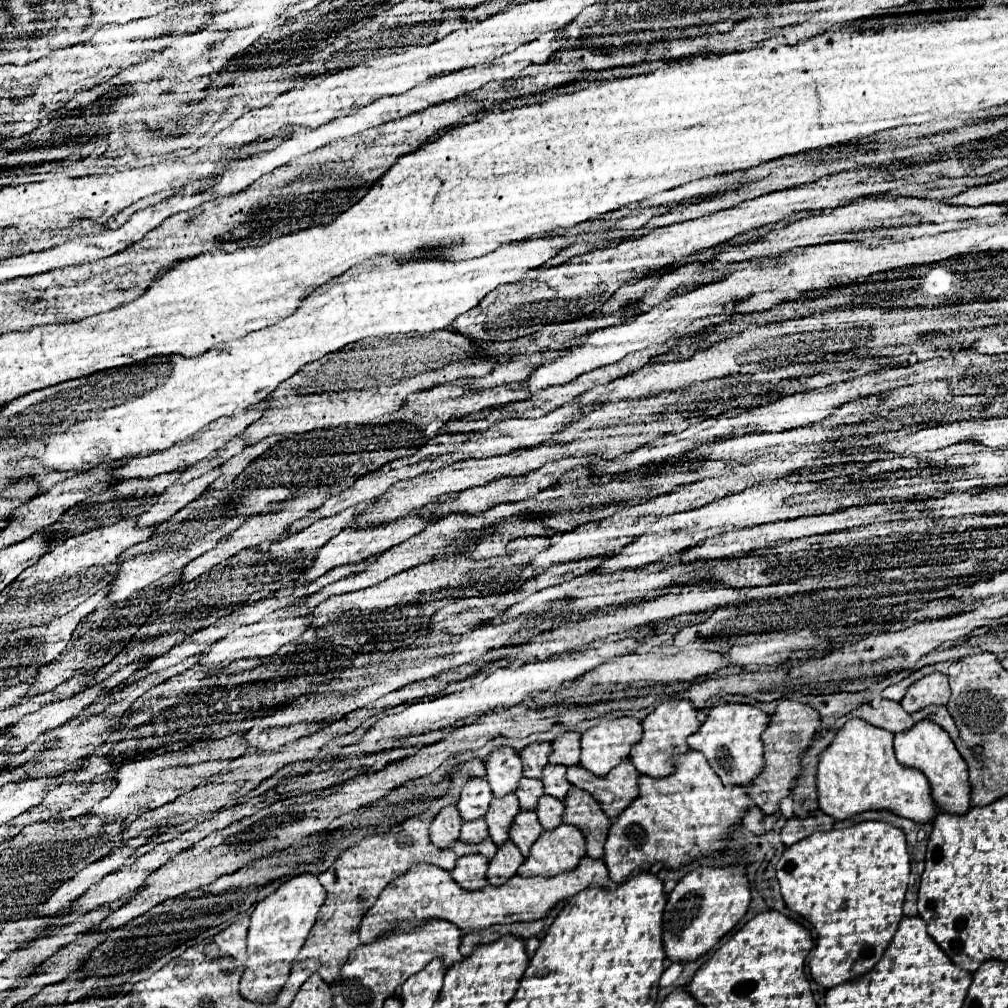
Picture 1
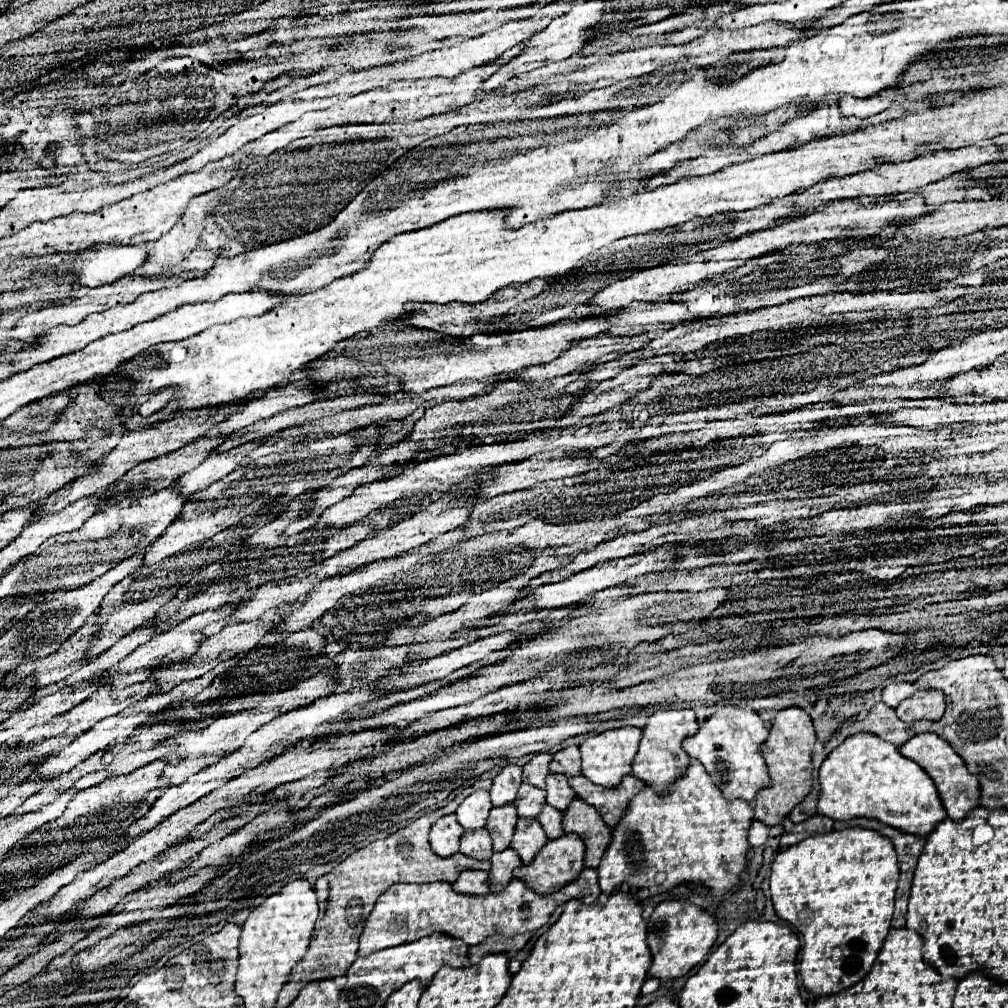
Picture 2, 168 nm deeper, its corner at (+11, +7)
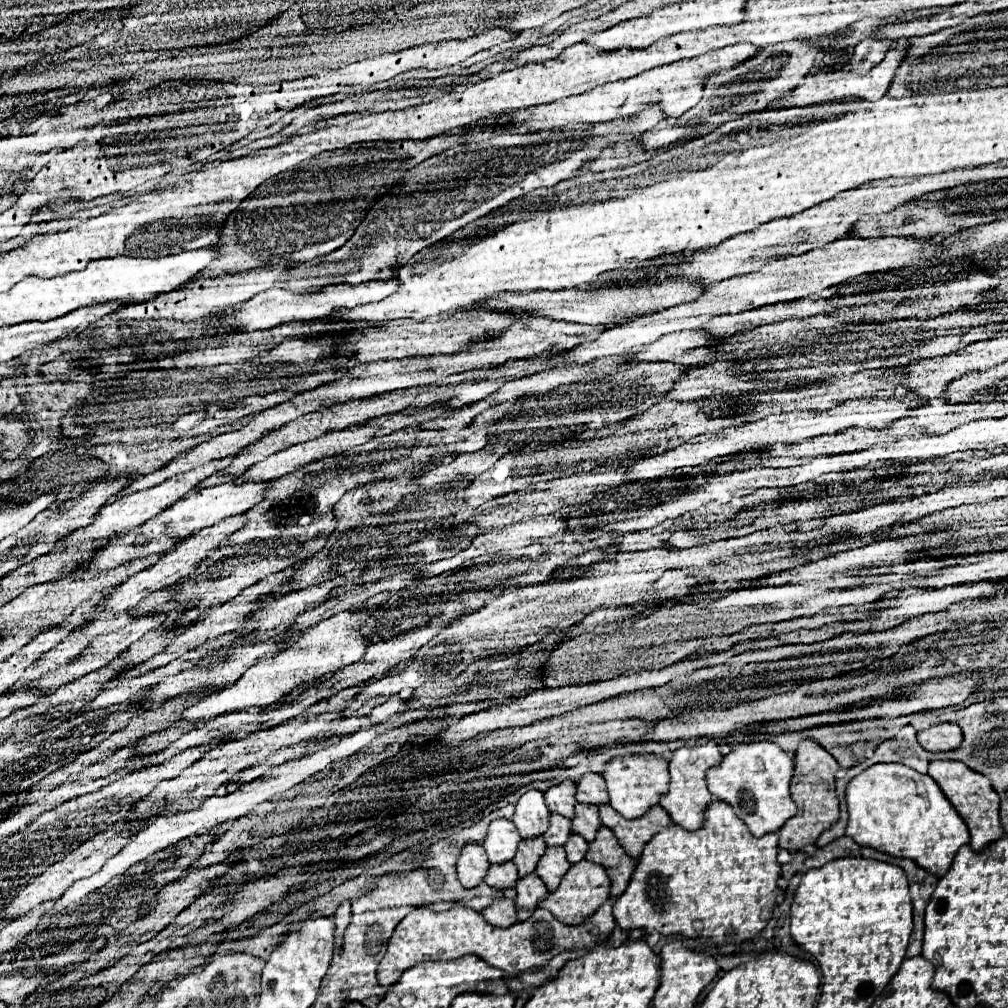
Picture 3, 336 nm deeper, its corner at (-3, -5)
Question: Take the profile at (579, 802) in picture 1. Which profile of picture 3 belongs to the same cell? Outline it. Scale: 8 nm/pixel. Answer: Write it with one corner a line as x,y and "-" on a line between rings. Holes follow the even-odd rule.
601,826
597,830
595,840
589,842
589,850
585,858
605,868
611,880
611,896
613,898
621,896
623,890
627,888
627,882
631,878
631,872
635,870
637,860
623,850
619,840
613,836
613,832
607,826

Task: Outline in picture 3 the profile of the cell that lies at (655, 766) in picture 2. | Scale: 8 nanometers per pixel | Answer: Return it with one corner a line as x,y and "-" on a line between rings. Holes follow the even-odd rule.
703,740
703,744
683,742
683,746
679,746
677,750
671,752
671,760
669,760
671,782
669,782
667,794
663,794
663,798
659,800
659,804
661,804
661,808
667,810
667,814
671,816
671,820
675,824
683,826
685,830
697,830
703,824
703,810
713,800
713,796
707,790
705,770
711,768
711,766
715,766
715,762
719,764
721,756
723,754
721,754
719,744
715,740

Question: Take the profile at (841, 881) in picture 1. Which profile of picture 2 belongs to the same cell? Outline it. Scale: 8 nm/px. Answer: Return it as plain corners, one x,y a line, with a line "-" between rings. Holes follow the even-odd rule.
847,828
841,832
819,834
795,846
781,848
773,862
771,896
777,916
795,926
795,930
803,936
805,944
801,952
803,962
799,964
799,974
807,992
815,996
831,996
851,988
867,976
891,928
897,876
899,864
891,842
879,832
865,828
-
835,950
841,950
839,958
833,956

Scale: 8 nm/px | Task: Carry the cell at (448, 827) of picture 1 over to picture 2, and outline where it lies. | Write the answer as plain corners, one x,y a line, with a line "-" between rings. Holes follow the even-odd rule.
455,814
443,816
431,828
431,838
429,838
431,850
441,858
449,858
449,856
459,852
459,840
461,840
463,834
465,834
465,830
457,822

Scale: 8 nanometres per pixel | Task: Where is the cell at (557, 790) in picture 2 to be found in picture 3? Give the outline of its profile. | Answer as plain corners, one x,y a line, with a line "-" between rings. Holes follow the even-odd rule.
577,802
575,804
575,818
571,820
573,832
581,834
587,842
591,842
595,838
595,832
599,826
601,826
601,820
599,820
597,806
587,806
587,804

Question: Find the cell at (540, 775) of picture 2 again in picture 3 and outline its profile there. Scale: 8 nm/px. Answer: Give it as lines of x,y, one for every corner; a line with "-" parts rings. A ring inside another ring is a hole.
565,780
557,786
551,786
543,792
547,808
551,812
563,814
565,818
573,818
573,806
575,806
575,782

